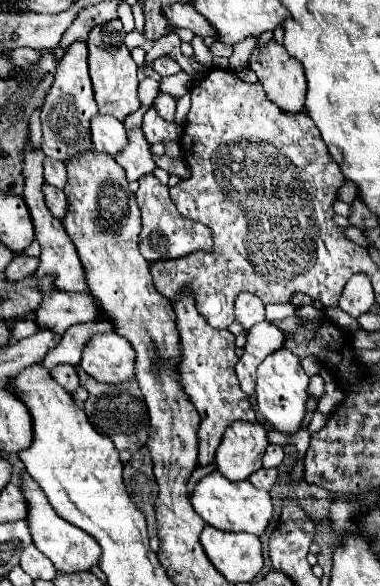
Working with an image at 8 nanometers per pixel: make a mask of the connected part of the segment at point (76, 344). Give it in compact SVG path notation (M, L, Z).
M102 320L102 322L86 322L86 324L76 324L74 328L68 328L62 336L62 340L58 342L58 346L54 346L41 364L46 364L46 368L54 368L60 364L70 364L70 366L78 366L80 364L80 356L82 356L82 348L86 344L86 340L92 334L98 332L110 332L110 322Z

